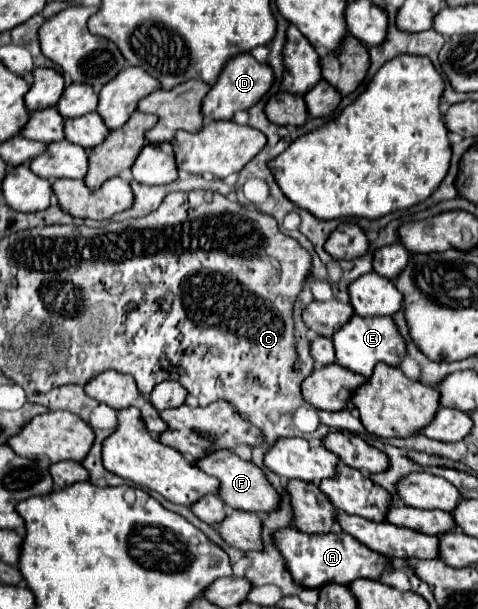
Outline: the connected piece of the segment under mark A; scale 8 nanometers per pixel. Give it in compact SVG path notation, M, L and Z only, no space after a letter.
M286 528L276 532L276 546L286 558L286 566L296 584L304 588L322 588L326 584L342 584L350 586L350 582L358 578L378 580L384 572L392 570L392 562L386 556L366 548L350 534L336 530L328 534L304 534L296 528Z

